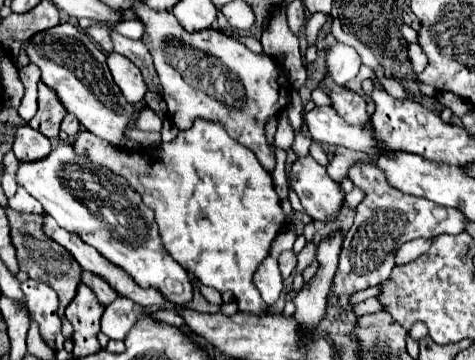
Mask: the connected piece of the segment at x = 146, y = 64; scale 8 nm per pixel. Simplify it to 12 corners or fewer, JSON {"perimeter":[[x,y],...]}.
{"perimeter":[[112,32],[116,52],[142,70],[148,90],[162,96],[152,56],[142,40]]}

